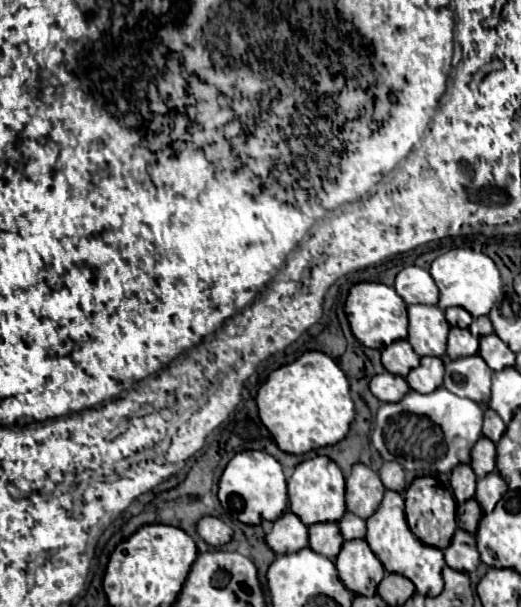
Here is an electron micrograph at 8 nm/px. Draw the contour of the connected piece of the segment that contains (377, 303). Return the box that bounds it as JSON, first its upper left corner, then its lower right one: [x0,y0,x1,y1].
[347,283,407,349]

